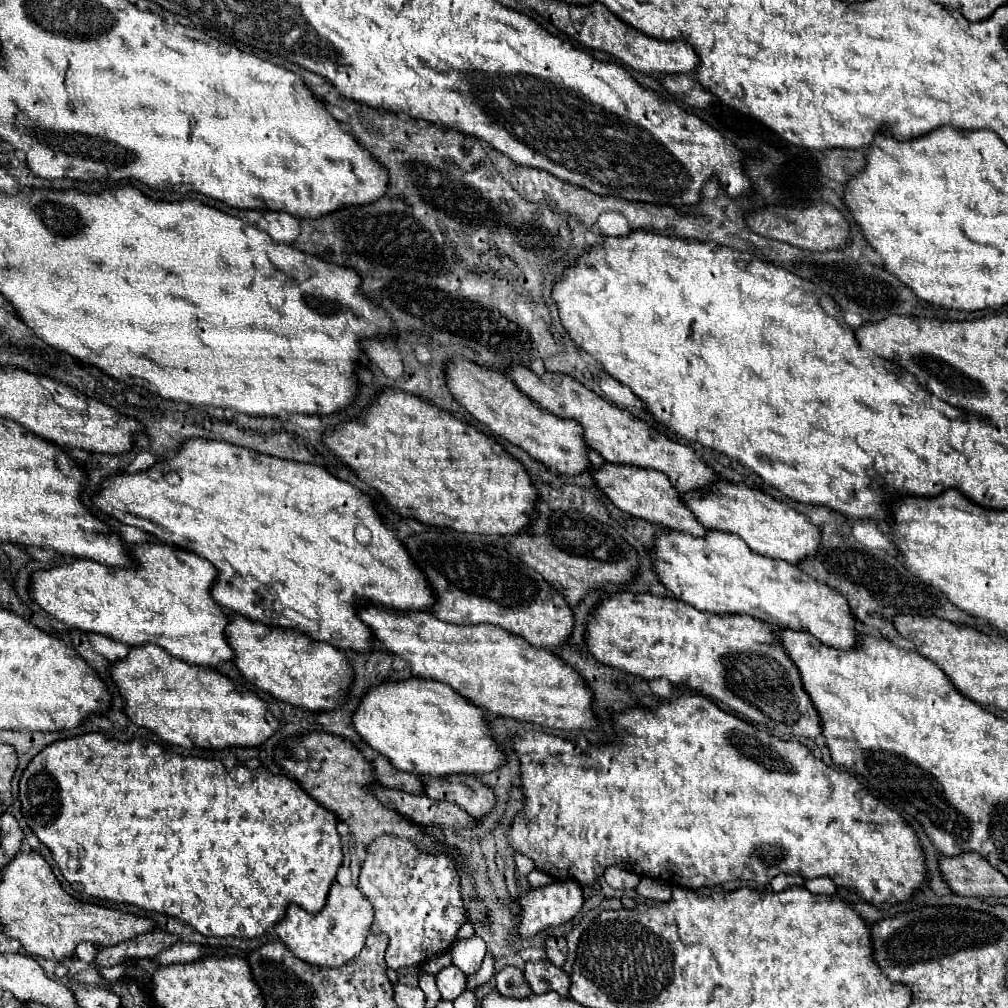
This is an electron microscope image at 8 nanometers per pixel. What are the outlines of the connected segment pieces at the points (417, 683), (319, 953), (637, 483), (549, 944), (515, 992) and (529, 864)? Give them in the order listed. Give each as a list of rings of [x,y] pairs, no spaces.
[[[408,678],[372,686],[352,714],[352,726],[394,768],[418,776],[484,774],[504,762],[504,754],[486,730],[486,712],[436,680]]]
[[[338,882],[332,884],[328,892],[328,902],[318,914],[310,914],[296,904],[290,904],[286,910],[286,918],[276,924],[276,932],[280,940],[288,946],[294,956],[306,960],[310,964],[336,968],[348,964],[358,952],[362,952],[366,936],[370,932],[370,924],[374,920],[374,906],[366,900],[358,886],[340,886]]]
[[[604,462],[600,468],[590,468],[588,474],[594,480],[594,484],[598,486],[598,490],[604,492],[608,496],[608,500],[616,508],[620,508],[622,512],[644,518],[648,522],[662,524],[662,526],[672,528],[672,530],[688,532],[692,536],[704,536],[706,534],[706,528],[702,524],[698,524],[696,518],[692,516],[692,512],[680,502],[676,488],[670,484],[670,480],[662,472],[642,470],[638,466],[628,466],[628,464],[622,466],[622,464]]]
[[[548,938],[546,940],[546,954],[554,966],[562,968],[566,964],[566,954],[568,954],[566,940],[564,938]]]
[[[508,966],[502,972],[498,972],[496,980],[498,980],[498,992],[502,996],[510,996],[510,998],[518,998],[518,1000],[532,996],[532,988],[526,982],[524,972],[514,966]]]
[[[514,854],[514,872],[520,876],[526,876],[528,872],[534,870],[534,862],[530,858],[526,858],[524,854]]]

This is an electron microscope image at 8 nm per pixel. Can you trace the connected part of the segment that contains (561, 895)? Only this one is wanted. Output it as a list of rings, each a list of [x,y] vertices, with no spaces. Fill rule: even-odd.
[[[562,880],[562,882],[542,886],[542,888],[532,888],[528,894],[518,898],[518,908],[520,908],[518,934],[520,934],[520,938],[528,940],[548,928],[558,928],[558,926],[566,924],[580,912],[582,904],[584,904],[584,896],[582,896],[580,884],[576,884],[576,880]]]

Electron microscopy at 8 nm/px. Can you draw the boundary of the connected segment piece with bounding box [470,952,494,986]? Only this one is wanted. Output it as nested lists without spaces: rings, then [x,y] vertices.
[[[488,952],[486,958],[484,958],[484,962],[482,962],[482,966],[480,966],[480,970],[470,976],[470,984],[472,984],[472,986],[486,984],[492,976],[494,976],[494,956]]]

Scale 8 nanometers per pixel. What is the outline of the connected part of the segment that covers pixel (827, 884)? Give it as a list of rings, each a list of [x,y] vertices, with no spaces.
[[[814,878],[814,880],[806,880],[804,886],[812,892],[812,894],[834,894],[836,886],[830,878]]]

